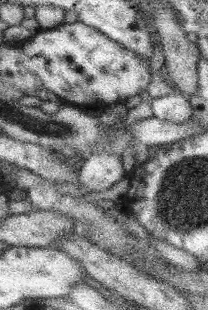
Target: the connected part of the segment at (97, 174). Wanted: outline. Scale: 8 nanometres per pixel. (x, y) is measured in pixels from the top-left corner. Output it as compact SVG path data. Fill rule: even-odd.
M101 152L93 154L84 160L79 170L80 184L88 190L88 193L107 191L117 182L128 175L125 171L122 158L117 154Z

